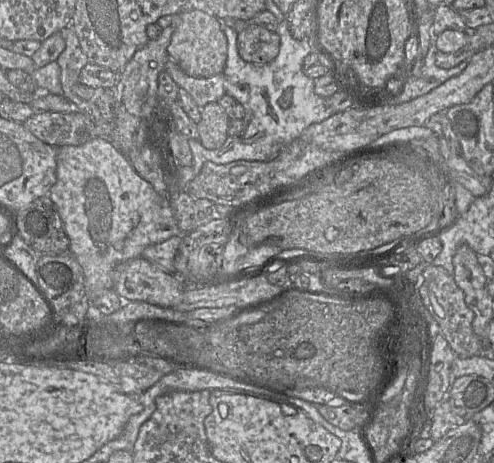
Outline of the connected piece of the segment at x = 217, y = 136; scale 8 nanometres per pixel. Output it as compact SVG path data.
M217 102L201 108L201 119L196 124L198 140L208 150L220 148L228 137L229 118Z

